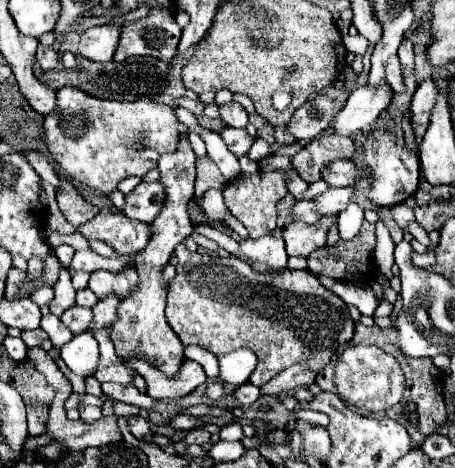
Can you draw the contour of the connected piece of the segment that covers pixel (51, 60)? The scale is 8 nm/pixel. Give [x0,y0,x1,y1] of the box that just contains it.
[37,44,59,70]

